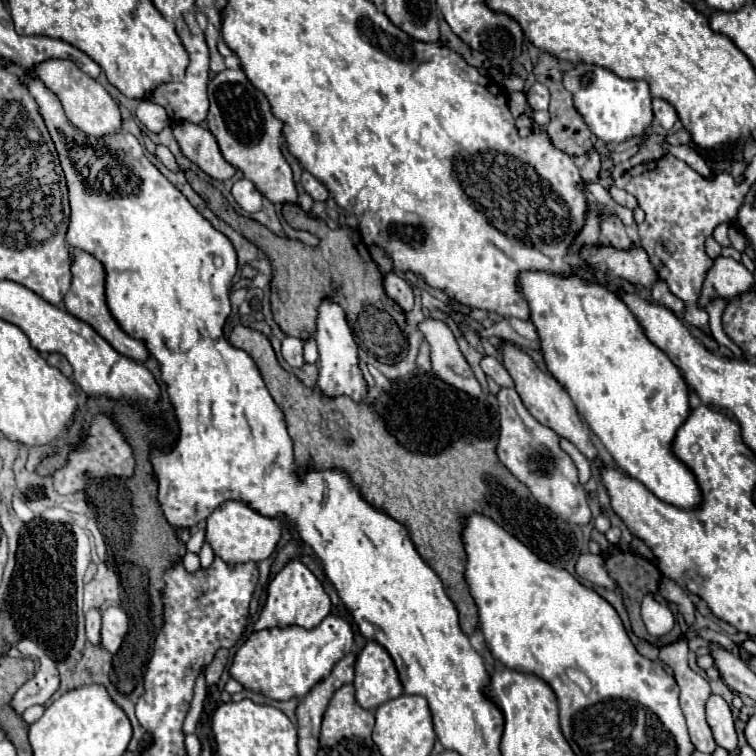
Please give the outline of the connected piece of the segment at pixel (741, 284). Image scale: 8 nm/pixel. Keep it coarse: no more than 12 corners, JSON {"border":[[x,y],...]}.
{"border":[[719,255],[705,277],[699,307],[733,301],[755,279],[743,263]]}

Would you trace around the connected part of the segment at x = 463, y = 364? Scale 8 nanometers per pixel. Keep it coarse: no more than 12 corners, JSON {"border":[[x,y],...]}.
{"border":[[427,319],[421,331],[431,345],[435,377],[479,397],[467,359],[451,329]]}

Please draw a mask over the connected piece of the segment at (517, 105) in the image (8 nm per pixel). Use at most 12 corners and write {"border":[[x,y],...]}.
{"border":[[511,93],[509,107],[513,117],[525,113],[525,93]]}

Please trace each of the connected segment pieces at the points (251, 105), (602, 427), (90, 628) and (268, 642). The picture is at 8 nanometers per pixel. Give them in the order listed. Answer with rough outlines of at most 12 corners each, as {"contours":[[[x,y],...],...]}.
{"contours":[[[241,69],[209,81],[209,131],[271,203],[297,203],[283,121]],[[521,273],[549,371],[617,467],[703,503],[689,387],[607,285]],[[87,611],[87,639],[99,645],[101,613]],[[339,615],[319,627],[253,633],[231,677],[287,701],[305,697],[353,649]]]}

